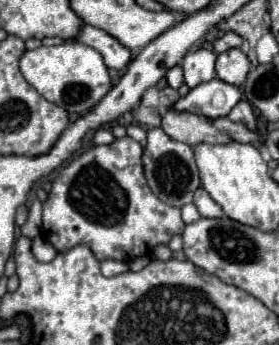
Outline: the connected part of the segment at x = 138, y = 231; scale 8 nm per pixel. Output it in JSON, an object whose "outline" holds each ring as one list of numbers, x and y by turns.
{"outline":[[123,137,111,145,95,145,65,165,43,203,43,237,57,251,87,245,99,261,131,261,181,235,185,229,181,209,159,201,149,189,141,155,143,147]]}

